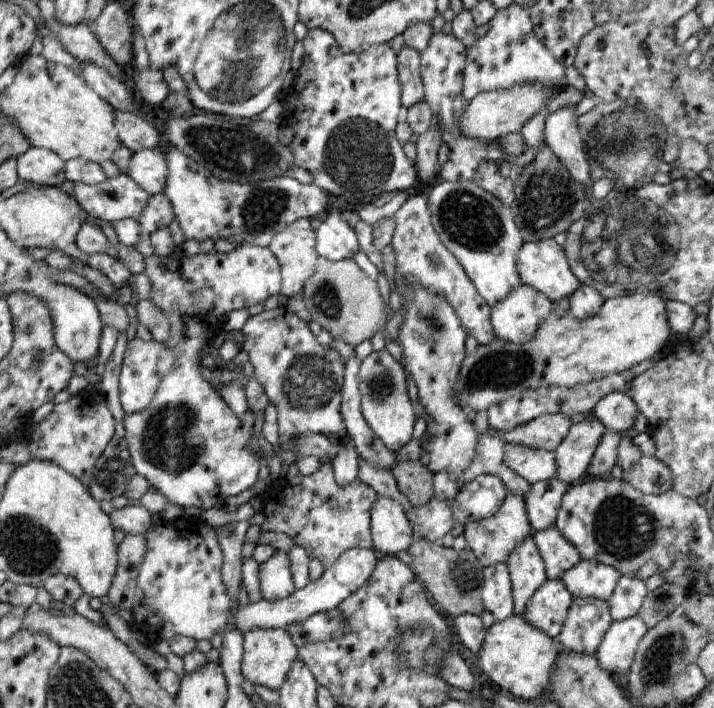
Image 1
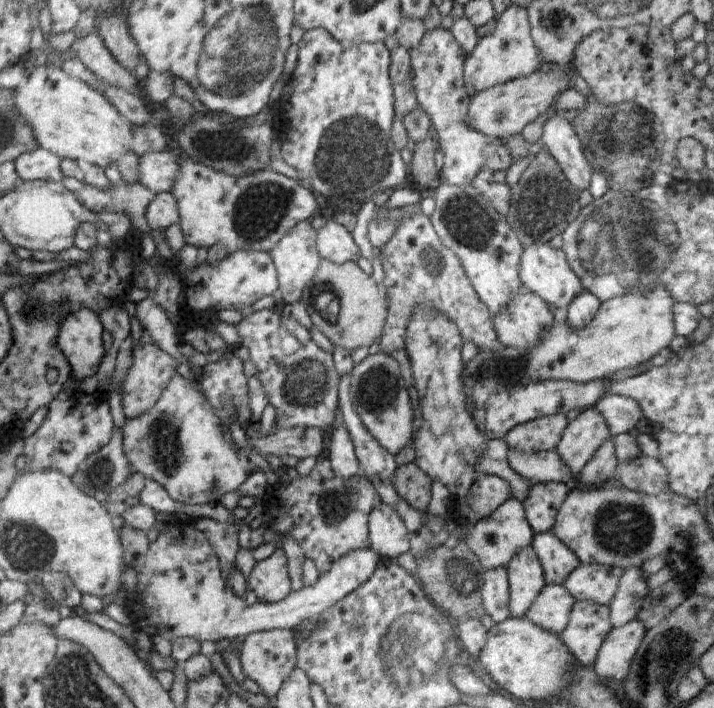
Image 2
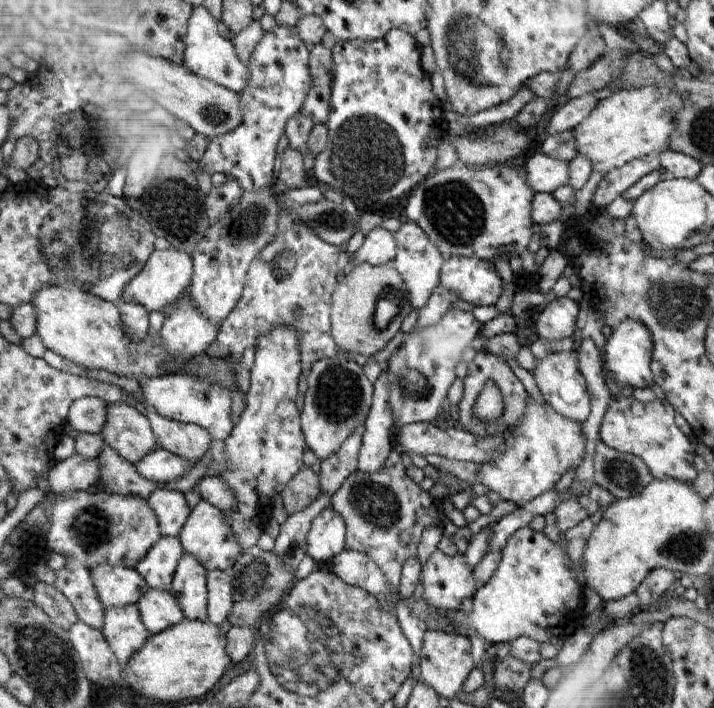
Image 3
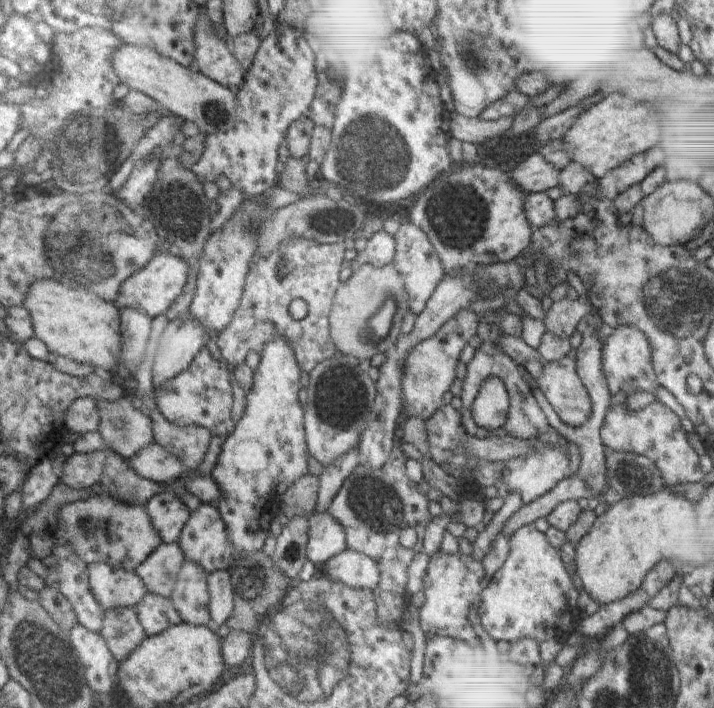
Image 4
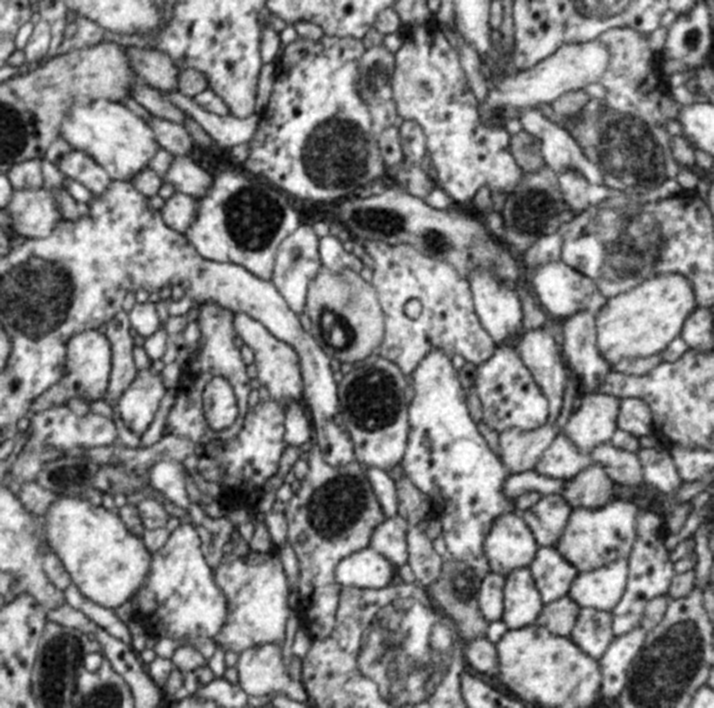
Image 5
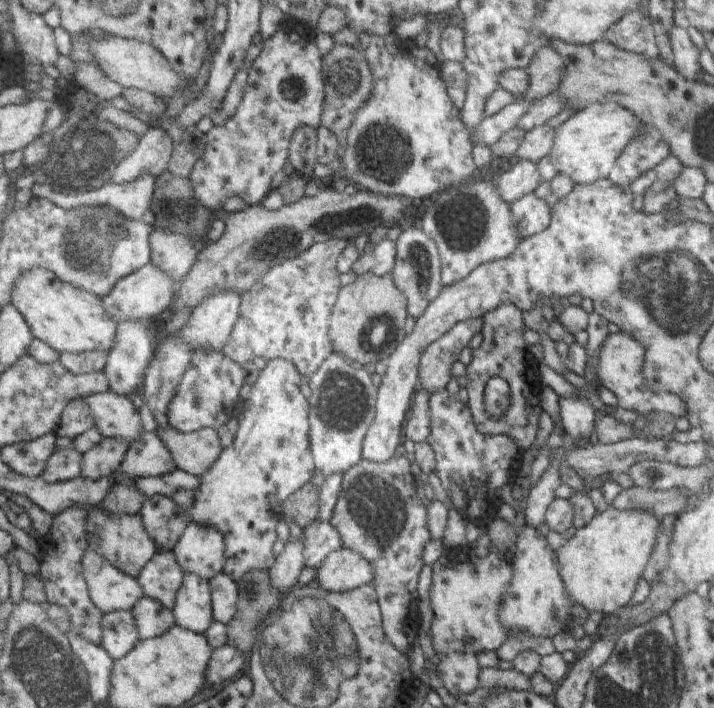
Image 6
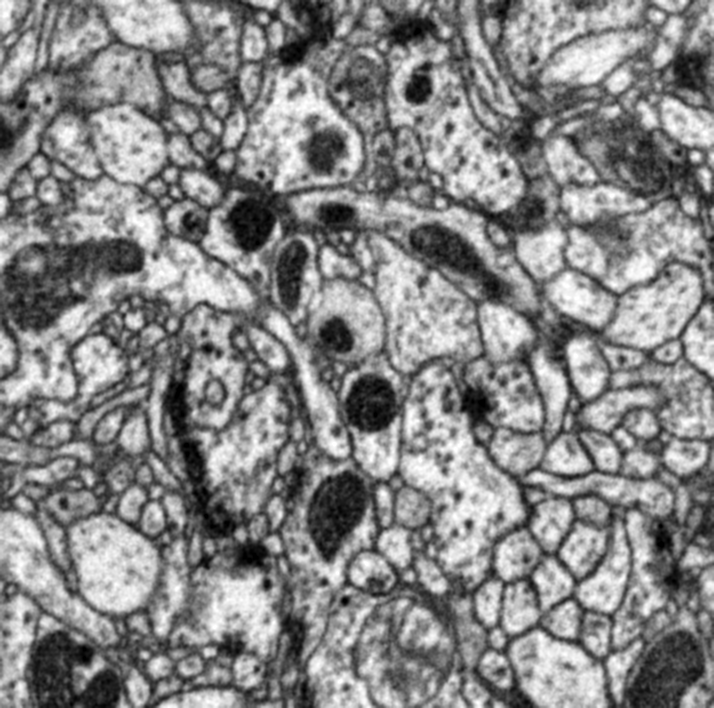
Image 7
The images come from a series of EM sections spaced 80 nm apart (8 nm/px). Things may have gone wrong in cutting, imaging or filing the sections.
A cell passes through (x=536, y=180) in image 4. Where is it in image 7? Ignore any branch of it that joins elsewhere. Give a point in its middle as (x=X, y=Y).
(x=198, y=186)

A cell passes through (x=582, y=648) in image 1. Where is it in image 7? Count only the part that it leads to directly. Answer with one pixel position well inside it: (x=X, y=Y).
(x=597, y=630)

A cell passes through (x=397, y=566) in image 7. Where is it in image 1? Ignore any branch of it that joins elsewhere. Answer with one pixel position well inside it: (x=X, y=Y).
(x=392, y=530)

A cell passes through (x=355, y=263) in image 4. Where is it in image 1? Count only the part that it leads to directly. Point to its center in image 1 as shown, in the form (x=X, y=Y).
(x=336, y=241)

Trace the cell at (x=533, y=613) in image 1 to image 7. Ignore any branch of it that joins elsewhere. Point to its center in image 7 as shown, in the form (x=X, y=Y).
(x=564, y=622)

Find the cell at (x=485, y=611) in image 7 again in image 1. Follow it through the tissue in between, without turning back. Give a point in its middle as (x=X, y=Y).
(x=498, y=592)

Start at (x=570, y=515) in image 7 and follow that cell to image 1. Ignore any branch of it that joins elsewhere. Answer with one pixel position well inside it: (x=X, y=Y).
(x=544, y=499)

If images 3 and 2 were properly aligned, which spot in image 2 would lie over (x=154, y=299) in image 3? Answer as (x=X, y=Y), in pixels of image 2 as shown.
(x=559, y=299)

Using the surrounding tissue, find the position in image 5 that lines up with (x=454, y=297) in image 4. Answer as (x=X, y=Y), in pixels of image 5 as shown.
(x=259, y=297)

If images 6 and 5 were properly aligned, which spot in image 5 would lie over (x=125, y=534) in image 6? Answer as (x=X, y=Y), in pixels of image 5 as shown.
(x=588, y=534)

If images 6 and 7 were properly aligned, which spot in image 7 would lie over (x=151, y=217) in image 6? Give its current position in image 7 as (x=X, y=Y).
(x=562, y=217)

